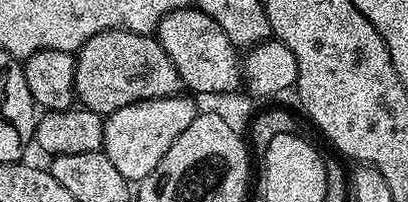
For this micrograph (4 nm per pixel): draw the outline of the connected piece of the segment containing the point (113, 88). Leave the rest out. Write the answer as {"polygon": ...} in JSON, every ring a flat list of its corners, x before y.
{"polygon":[[107,30,95,34,82,48,75,53,75,82,73,91,76,99,84,107,95,111,102,117,111,115,115,110,123,110,123,106,131,106,135,102,154,100,176,96,182,91,183,85,175,66,163,46,153,34,135,34,127,30]]}

